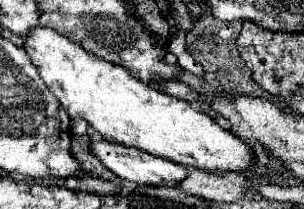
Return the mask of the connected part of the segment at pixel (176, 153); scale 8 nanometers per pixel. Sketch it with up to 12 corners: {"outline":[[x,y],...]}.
{"outline":[[51,28],[23,48],[69,118],[201,170],[253,150]]}

